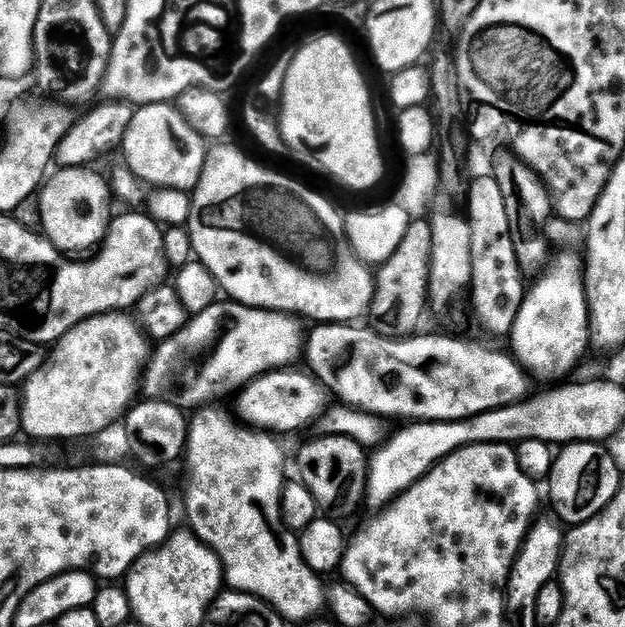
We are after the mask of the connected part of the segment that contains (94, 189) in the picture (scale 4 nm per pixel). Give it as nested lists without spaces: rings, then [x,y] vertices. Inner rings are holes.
[[[82,166],[79,168],[61,168],[50,175],[40,189],[41,196],[41,224],[44,235],[62,253],[85,252],[88,248],[96,249],[105,239],[111,223],[109,200],[111,188],[103,177],[92,172],[93,168]]]

